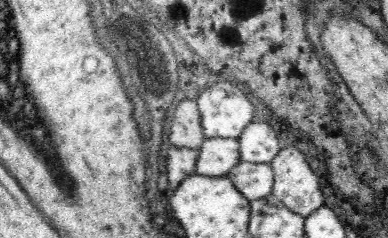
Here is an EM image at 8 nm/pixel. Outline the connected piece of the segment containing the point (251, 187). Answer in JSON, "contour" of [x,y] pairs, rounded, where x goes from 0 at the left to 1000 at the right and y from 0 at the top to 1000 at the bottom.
{"contour":[[[621,672],[588,744],[613,803],[644,845],[665,845],[701,824],[709,765],[698,693]]]}

